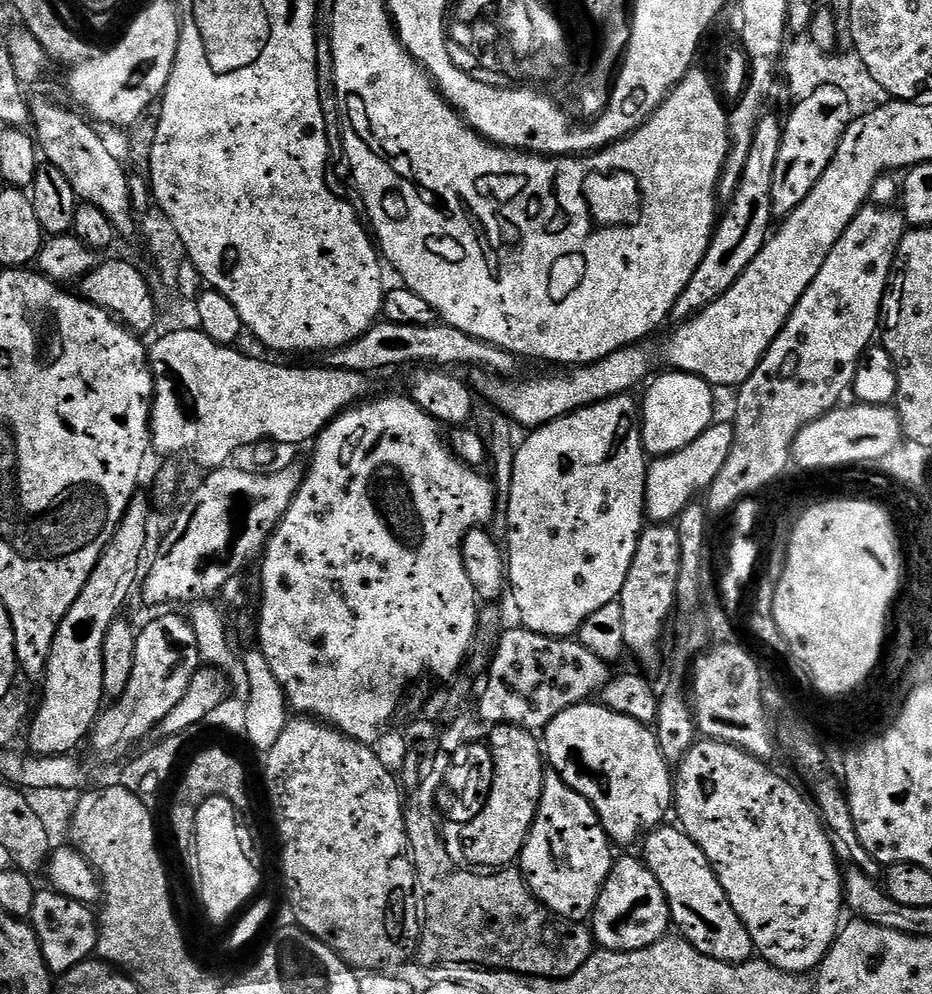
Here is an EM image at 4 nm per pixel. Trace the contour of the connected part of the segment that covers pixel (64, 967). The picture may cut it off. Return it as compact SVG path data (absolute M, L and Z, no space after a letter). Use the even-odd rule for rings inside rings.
M51 890L37 891L30 927L36 933L36 941L40 943L44 965L56 978L74 970L79 964L91 961L96 952L96 943L100 941L97 913L89 905Z

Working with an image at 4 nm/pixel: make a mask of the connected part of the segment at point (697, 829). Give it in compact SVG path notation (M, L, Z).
M697 739L680 760L674 776L674 812L680 815L679 827L711 862L730 906L750 934L753 949L784 972L808 974L819 969L842 927L844 876L836 861L833 837L817 809L804 801L790 781L768 767L772 766L732 744Z

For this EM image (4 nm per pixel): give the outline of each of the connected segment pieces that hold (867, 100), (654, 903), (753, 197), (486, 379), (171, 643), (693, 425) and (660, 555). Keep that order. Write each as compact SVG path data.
M795 35L785 45L785 55L782 60L782 74L786 76L786 82L795 101L809 98L813 92L825 85L839 87L847 98L853 117L865 116L881 109L892 99L889 92L870 75L866 64L862 62L861 56L855 50L847 50L840 56L821 50L814 43L811 35Z
M624 856L615 861L606 878L606 882L600 891L600 897L596 899L596 908L590 917L590 927L595 943L601 949L609 952L633 952L639 948L650 946L654 942L663 940L670 932L672 912L668 908L668 899L654 874L644 863L643 859L632 856Z
M771 110L765 111L754 130L754 142L750 142L750 155L746 158L746 167L742 170L742 178L738 182L738 190L734 190L732 199L727 201L725 210L719 217L712 233L712 241L698 262L698 270L686 282L686 290L678 294L678 302L674 302L671 319L683 322L696 316L710 302L718 302L734 282L758 258L758 254L768 241L773 231L774 213L772 211L772 195L774 194L774 170L778 167L778 150L782 150L785 121L780 120Z
M640 346L620 348L594 364L576 366L571 370L552 370L549 376L532 376L529 380L480 374L474 388L481 397L499 407L513 425L520 427L521 424L524 430L535 430L579 408L588 408L609 396L631 393L631 388L638 387L640 383L643 385L649 376L648 356L642 349Z
M164 614L152 619L142 630L140 628L135 640L130 682L123 696L97 717L89 733L89 745L92 744L99 758L106 764L127 759L128 750L178 706L201 664L197 635L185 615Z
M668 370L665 373L665 376L658 377L656 381L653 379L647 385L649 388L644 396L644 404L642 400L644 450L652 458L674 454L690 446L694 438L701 436L714 423L714 417L712 417L713 385L707 384L701 376L692 376L689 372Z
M652 522L645 527L644 531L640 533L638 538L638 546L634 550L634 562L630 562L630 574L626 574L626 583L622 585L620 591L620 599L618 603L622 606L622 627L626 636L624 638L624 647L629 653L633 652L636 655L636 660L641 664L643 671L648 674L652 674L652 671L660 664L660 639L664 636L664 619L673 611L677 611L676 595L678 594L678 574L680 563L682 562L682 550L679 548L679 530L676 526L673 526L668 522Z

